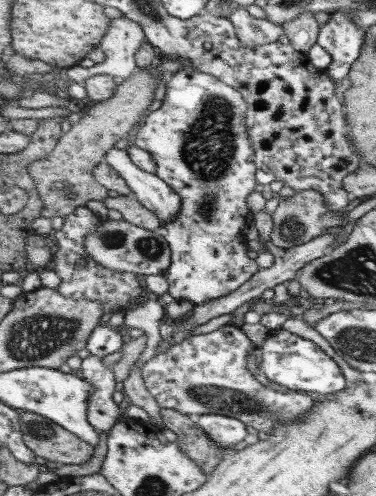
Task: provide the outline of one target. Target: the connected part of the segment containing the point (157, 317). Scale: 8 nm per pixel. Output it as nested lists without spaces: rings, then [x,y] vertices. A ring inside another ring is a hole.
[[[159,299],[146,300],[138,308],[125,313],[125,324],[129,328],[143,329],[147,336],[146,347],[140,354],[135,367],[143,368],[147,361],[157,356],[157,345],[161,345],[162,339],[159,326],[163,321],[168,319],[165,314],[165,304]]]

